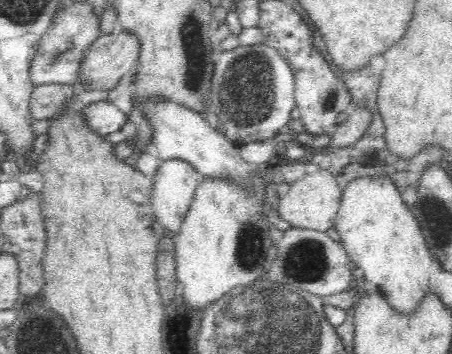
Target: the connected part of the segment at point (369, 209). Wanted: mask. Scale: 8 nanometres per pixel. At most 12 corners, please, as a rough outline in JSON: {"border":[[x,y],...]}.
{"border":[[388,174],[344,186],[333,227],[364,279],[411,312],[433,263]]}

